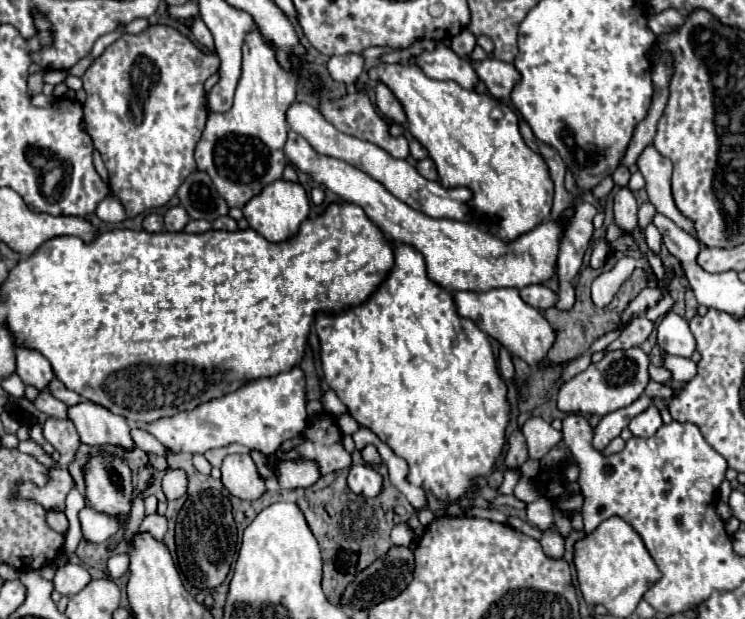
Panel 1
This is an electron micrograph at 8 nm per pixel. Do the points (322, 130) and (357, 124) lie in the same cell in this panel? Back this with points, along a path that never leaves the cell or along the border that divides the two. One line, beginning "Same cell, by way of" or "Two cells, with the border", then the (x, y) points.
Two cells, with the border (319, 108), (320, 113), (338, 131), (358, 137), (362, 141), (374, 143), (374, 145), (378, 145), (378, 147), (381, 147), (392, 157), (406, 160)

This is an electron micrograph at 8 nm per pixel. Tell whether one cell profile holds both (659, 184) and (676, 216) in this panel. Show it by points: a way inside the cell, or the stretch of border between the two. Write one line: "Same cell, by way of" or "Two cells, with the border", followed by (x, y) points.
Same cell, by way of (663, 199)

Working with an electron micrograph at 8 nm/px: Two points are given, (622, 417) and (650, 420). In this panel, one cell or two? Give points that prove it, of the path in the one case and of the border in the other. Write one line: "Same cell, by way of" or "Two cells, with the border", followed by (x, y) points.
Two cells, with the border (627, 428), (630, 421), (636, 415), (643, 413), (653, 404)

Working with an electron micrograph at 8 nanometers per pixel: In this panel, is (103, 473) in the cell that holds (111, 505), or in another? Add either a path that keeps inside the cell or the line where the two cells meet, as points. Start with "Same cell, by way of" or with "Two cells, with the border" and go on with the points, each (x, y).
Same cell, by way of (107, 489)

